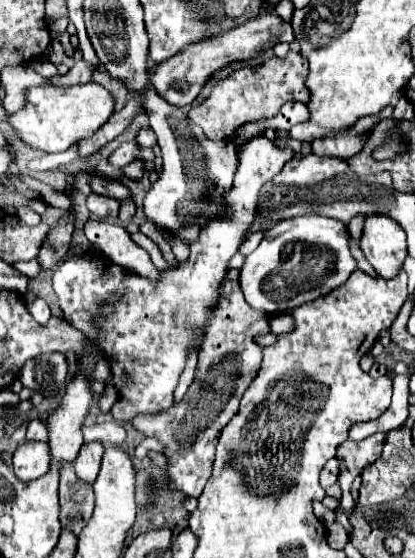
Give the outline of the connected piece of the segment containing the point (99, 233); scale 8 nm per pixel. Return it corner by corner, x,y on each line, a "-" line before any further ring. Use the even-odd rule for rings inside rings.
90,218
84,226
84,234
112,262
116,262
120,266
128,266
136,274
142,274
146,278
158,278
160,276
160,272
152,264
148,252
130,240
124,226

